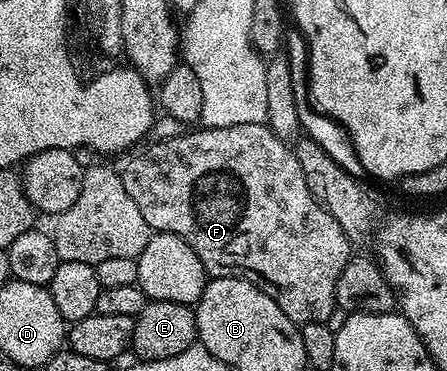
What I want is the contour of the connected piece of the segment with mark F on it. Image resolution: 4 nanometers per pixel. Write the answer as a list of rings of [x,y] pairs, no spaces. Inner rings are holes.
[[[249,123],[248,125],[228,125],[227,127],[207,126],[205,128],[206,131],[194,130],[198,129],[187,130],[185,133],[176,137],[172,137],[171,139],[151,142],[151,147],[143,146],[141,148],[141,150],[143,149],[143,151],[140,152],[139,155],[132,156],[131,159],[127,161],[126,168],[121,168],[120,174],[122,176],[122,180],[124,181],[124,189],[128,189],[128,197],[132,197],[132,201],[136,201],[136,206],[139,207],[140,214],[143,215],[144,221],[148,221],[151,232],[175,235],[176,237],[180,237],[188,245],[192,245],[192,249],[196,253],[196,257],[200,257],[200,261],[204,265],[207,276],[213,277],[215,279],[229,279],[235,273],[244,273],[244,277],[248,280],[248,282],[254,283],[264,293],[268,293],[268,297],[272,297],[272,301],[276,301],[276,305],[280,305],[280,309],[284,309],[284,313],[293,323],[299,325],[304,323],[325,323],[327,317],[330,316],[330,314],[332,314],[334,310],[336,310],[336,304],[334,301],[334,298],[336,297],[336,281],[340,277],[340,273],[344,269],[344,265],[347,263],[347,261],[349,261],[351,257],[352,244],[350,242],[350,238],[344,233],[344,229],[340,229],[340,225],[338,224],[338,222],[334,220],[333,217],[331,217],[331,215],[326,212],[326,210],[323,209],[321,203],[318,202],[318,198],[316,198],[316,196],[308,189],[308,185],[304,181],[304,169],[300,169],[300,161],[297,157],[295,157],[291,144],[279,138],[278,134],[276,134],[271,127],[266,126],[265,123]]]

